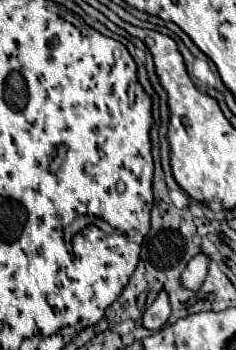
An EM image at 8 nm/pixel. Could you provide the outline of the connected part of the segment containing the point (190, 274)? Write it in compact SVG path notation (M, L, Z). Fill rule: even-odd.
M198 253L196 257L192 257L182 273L182 285L196 291L200 289L200 285L204 283L206 275L208 275L208 267L210 267L210 257L204 253Z

